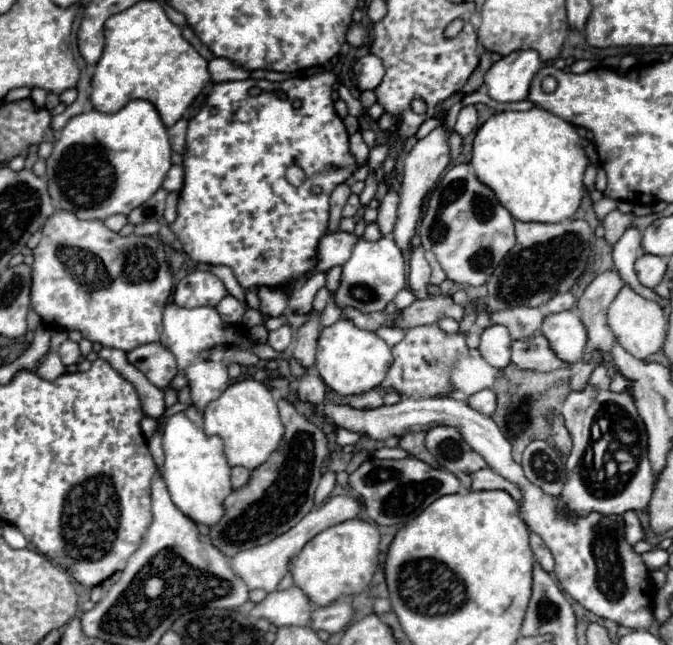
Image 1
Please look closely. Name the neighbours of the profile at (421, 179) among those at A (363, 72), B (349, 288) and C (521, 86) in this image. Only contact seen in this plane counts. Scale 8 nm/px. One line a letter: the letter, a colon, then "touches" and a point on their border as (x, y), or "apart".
A: apart
B: touches (396, 244)
C: apart

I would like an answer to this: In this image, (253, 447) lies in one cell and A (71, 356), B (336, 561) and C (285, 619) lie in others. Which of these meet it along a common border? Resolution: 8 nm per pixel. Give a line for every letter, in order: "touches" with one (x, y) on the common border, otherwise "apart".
A: apart
B: apart
C: apart

